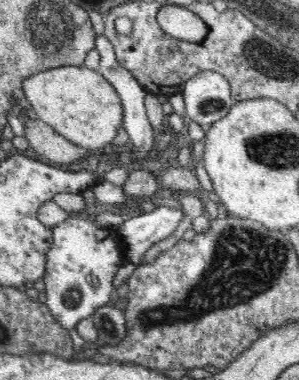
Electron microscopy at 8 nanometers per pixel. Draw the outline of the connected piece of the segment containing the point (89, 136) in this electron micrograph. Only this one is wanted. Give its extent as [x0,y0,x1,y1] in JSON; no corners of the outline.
[23,66,125,154]

